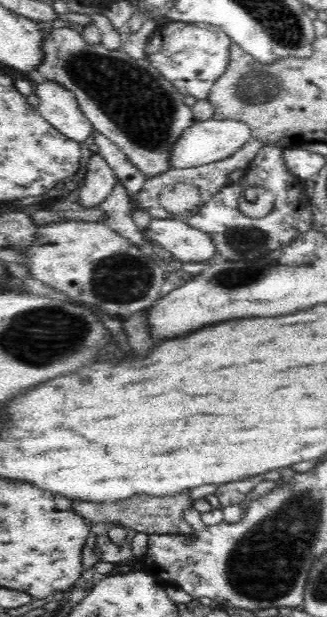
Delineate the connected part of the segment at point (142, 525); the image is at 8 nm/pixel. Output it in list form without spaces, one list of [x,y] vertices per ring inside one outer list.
[[[188,491],[177,493],[171,496],[153,497],[145,493],[139,493],[123,499],[123,501],[115,501],[115,503],[95,503],[94,501],[75,501],[72,503],[72,512],[77,515],[90,519],[93,522],[114,523],[129,527],[133,531],[141,534],[185,534],[192,536],[193,528],[184,518],[184,511],[192,507],[193,501],[190,500]]]

